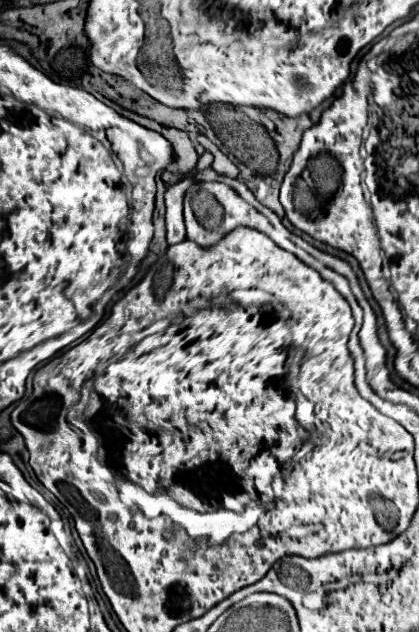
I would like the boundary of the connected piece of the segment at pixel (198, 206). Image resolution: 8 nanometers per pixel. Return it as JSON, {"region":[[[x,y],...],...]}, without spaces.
{"region":[[[220,183],[192,185],[184,197],[186,235],[200,247],[220,241]]]}

